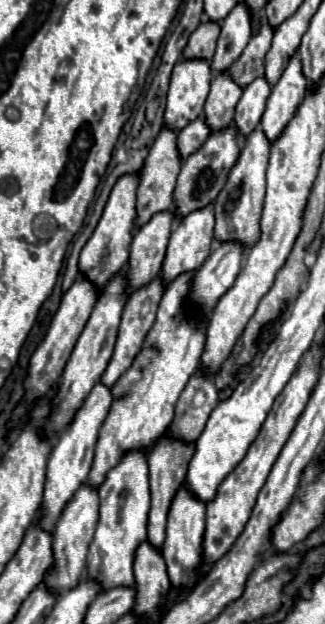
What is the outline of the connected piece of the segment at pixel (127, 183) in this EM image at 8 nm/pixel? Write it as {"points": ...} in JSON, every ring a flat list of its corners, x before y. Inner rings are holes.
{"points":[[126,172,118,178,92,238,82,248,80,264,78,264,80,272,84,276,88,276,88,280,92,280,100,292,102,292,102,286,106,286,106,282,110,280,110,274,114,274,114,270,118,270,118,266,124,266,128,262,128,246,136,232,134,218,136,218,136,190,138,190,138,182,140,182,138,178,140,178,138,172]]}

